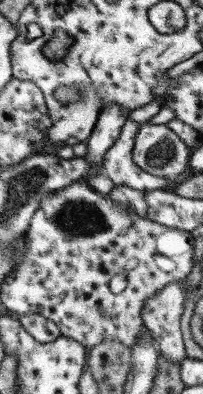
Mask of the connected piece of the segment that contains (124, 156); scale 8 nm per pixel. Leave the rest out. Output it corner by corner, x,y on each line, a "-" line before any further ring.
125,119
120,135
113,146
103,154
100,174
107,176
115,186
122,185
138,191
162,189
174,183
161,176
152,176
137,167
131,159
136,131
141,124

